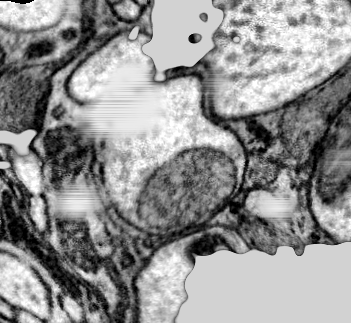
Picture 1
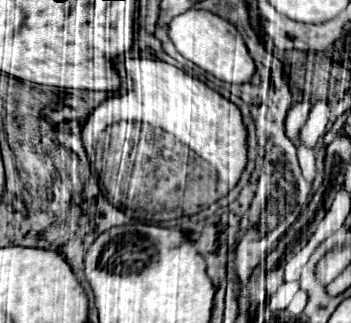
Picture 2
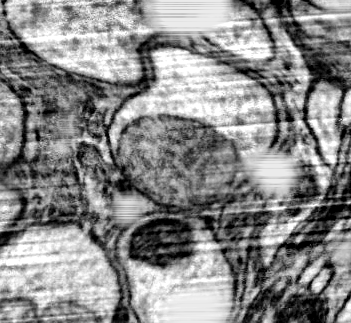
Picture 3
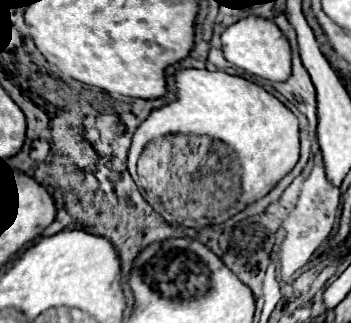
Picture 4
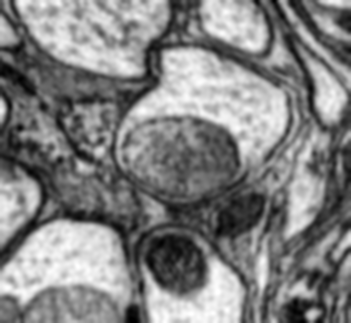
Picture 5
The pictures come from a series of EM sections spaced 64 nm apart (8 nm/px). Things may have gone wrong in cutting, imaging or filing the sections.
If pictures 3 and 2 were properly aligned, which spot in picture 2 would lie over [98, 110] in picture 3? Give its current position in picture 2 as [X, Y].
[69, 111]

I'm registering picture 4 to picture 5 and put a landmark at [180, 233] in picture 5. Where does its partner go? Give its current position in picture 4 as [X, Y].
[187, 253]

